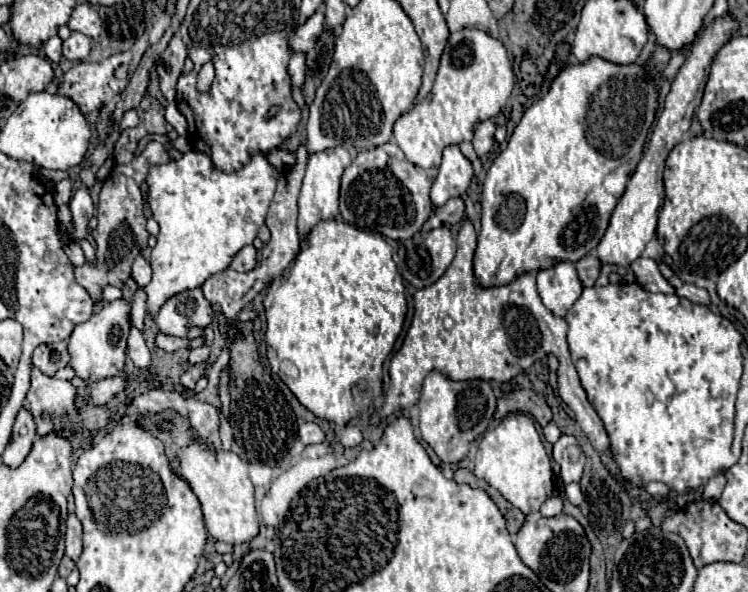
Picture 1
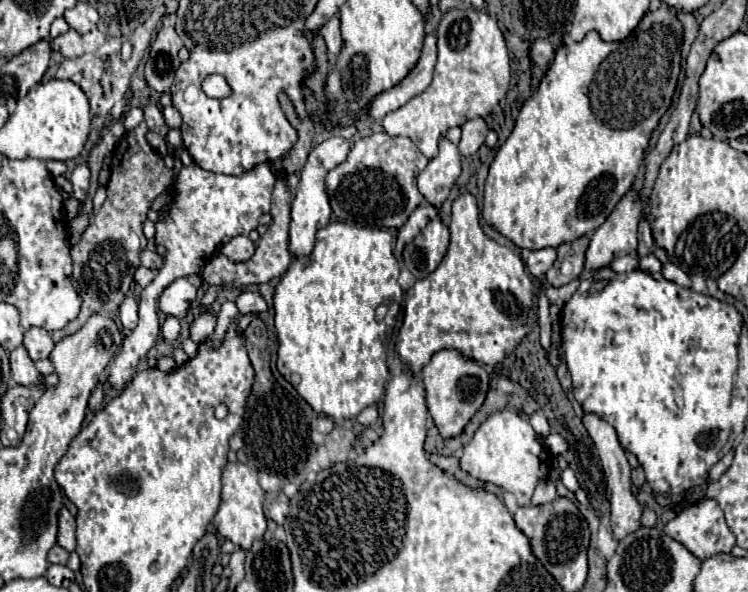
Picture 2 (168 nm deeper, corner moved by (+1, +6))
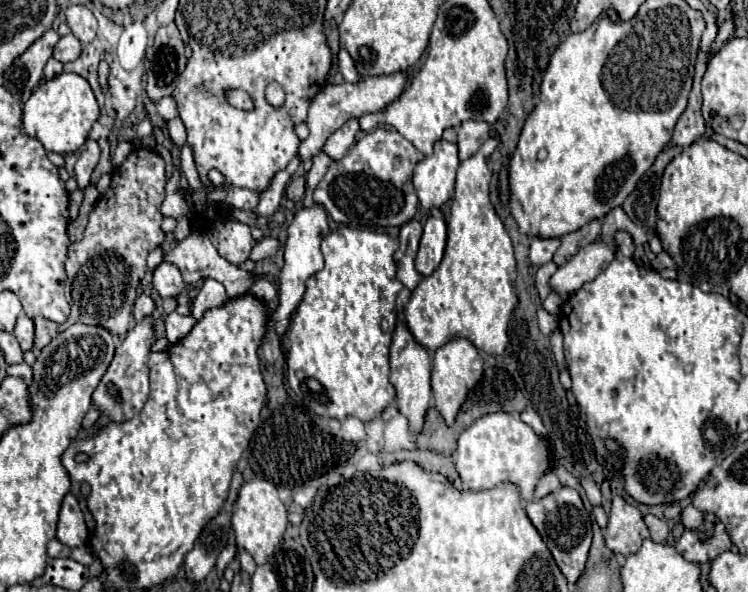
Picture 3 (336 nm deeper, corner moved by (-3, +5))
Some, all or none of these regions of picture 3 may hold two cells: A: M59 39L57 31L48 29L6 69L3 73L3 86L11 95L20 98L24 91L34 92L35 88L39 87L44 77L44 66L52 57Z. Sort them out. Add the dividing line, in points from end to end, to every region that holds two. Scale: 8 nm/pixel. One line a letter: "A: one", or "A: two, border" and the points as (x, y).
A: one

